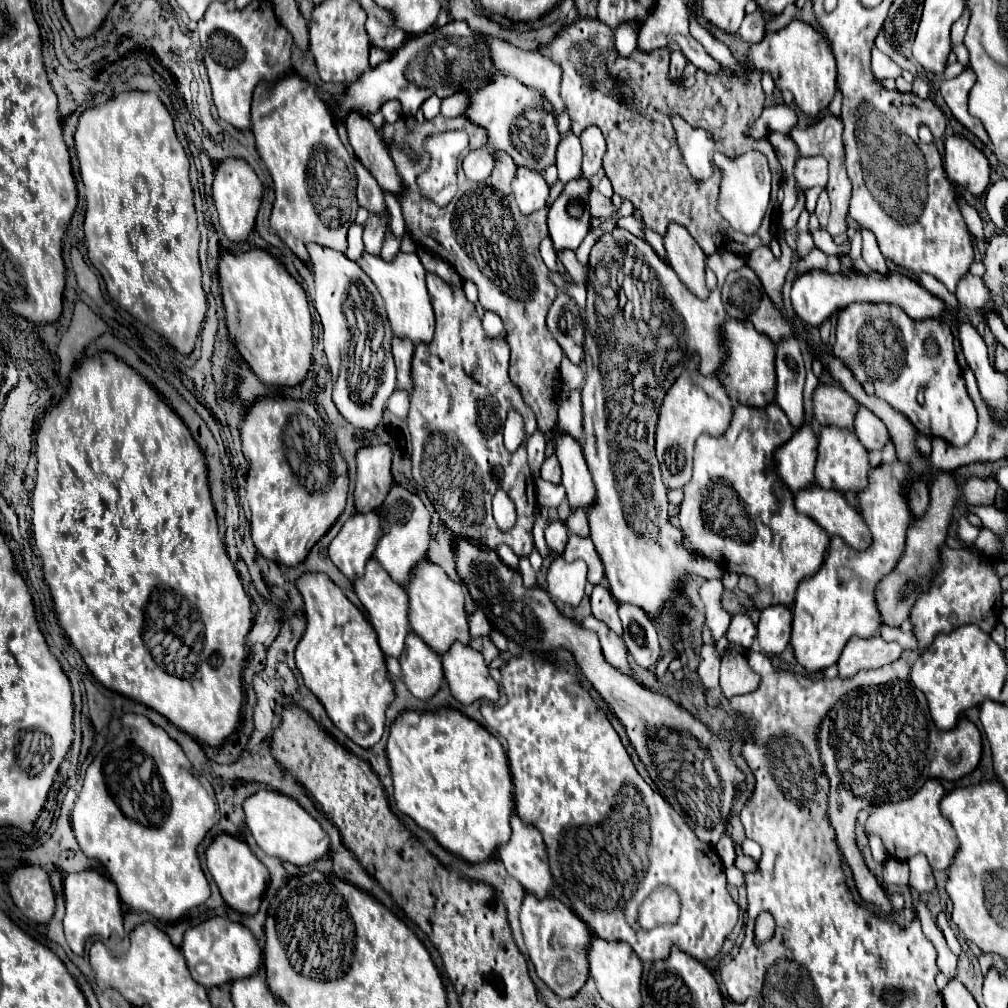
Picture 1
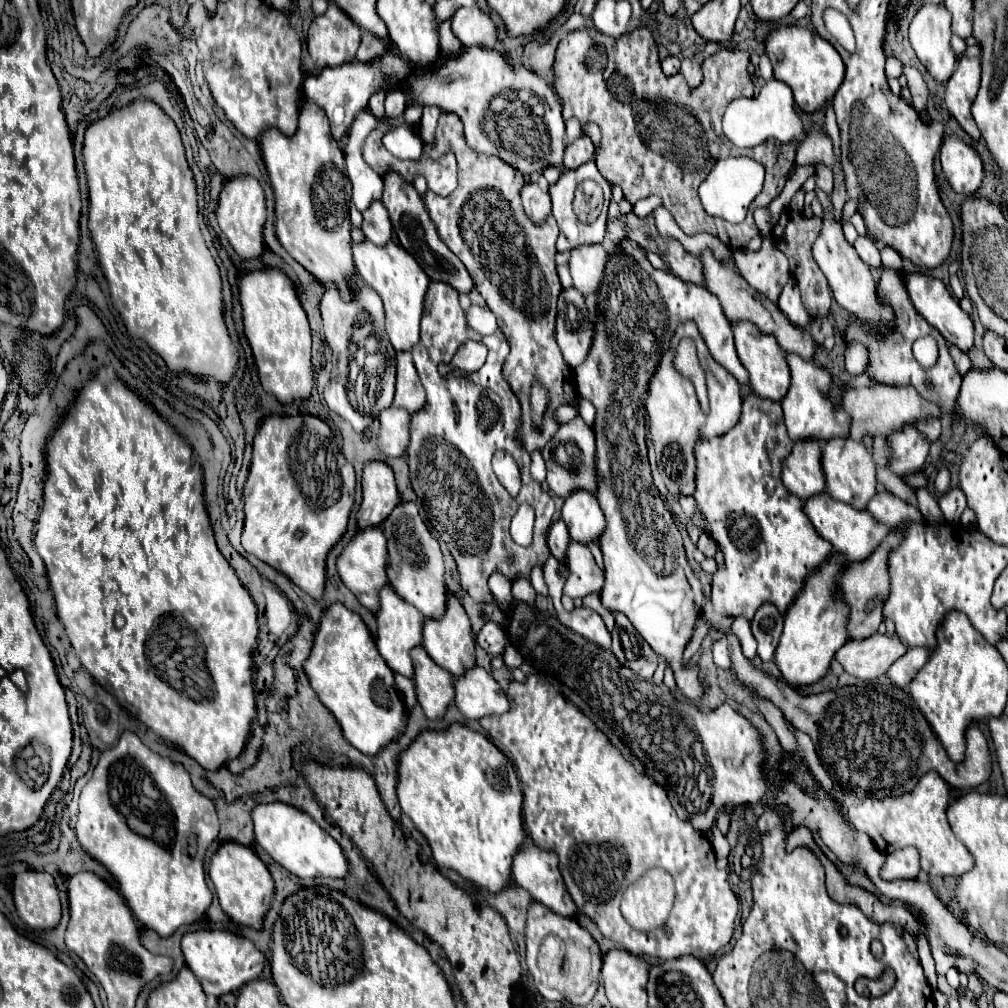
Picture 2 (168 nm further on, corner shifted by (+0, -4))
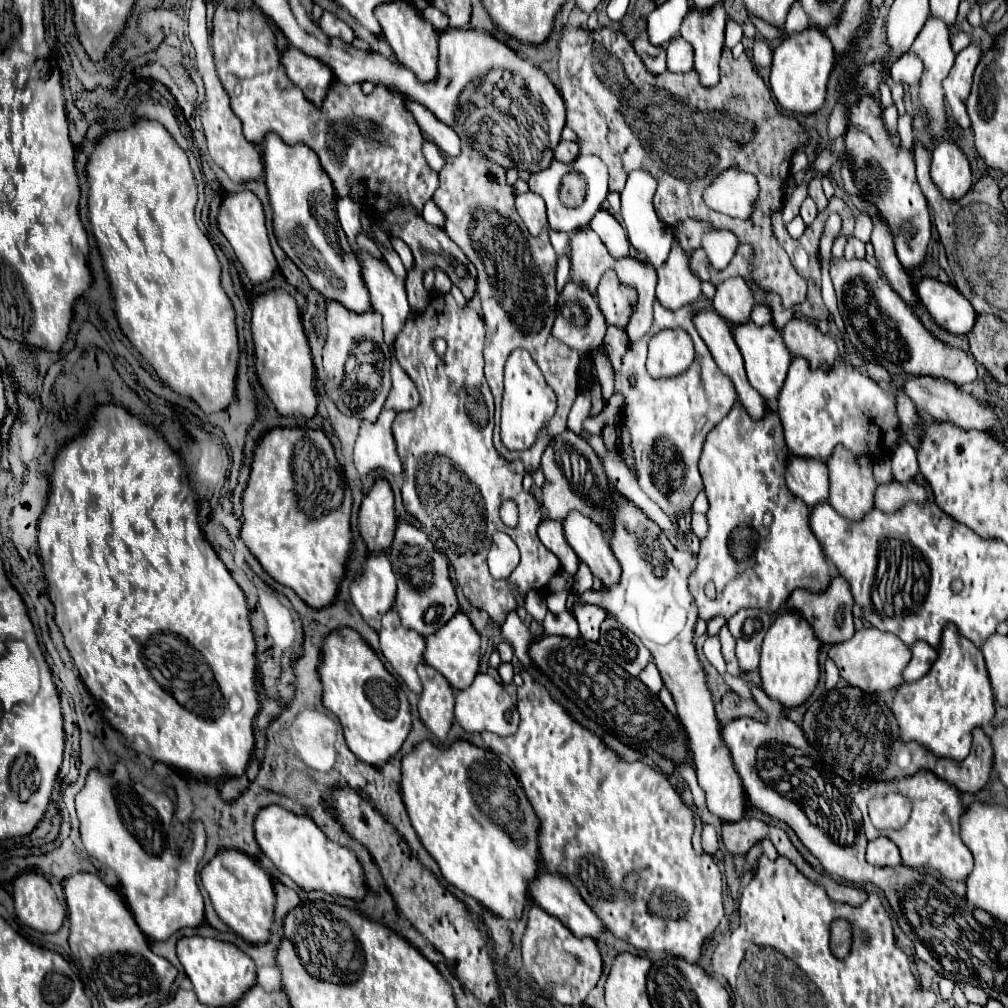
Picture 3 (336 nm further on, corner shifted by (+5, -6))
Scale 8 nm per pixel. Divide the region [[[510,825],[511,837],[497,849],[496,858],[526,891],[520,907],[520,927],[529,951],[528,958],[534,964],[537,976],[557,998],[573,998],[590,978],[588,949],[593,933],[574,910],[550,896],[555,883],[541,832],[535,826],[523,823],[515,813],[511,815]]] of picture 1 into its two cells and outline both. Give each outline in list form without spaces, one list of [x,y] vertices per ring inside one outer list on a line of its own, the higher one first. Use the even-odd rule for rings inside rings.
[[[515,813],[511,815],[510,825],[512,829],[511,837],[506,844],[497,849],[496,858],[505,865],[507,872],[523,885],[526,893],[534,894],[539,901],[544,901],[544,899],[550,897],[555,883],[549,866],[548,850],[543,836],[535,826],[523,823]]]
[[[526,893],[520,907],[520,927],[537,976],[557,998],[570,999],[578,995],[590,978],[588,949],[593,933],[585,921],[556,898],[550,896],[539,901],[534,894]]]

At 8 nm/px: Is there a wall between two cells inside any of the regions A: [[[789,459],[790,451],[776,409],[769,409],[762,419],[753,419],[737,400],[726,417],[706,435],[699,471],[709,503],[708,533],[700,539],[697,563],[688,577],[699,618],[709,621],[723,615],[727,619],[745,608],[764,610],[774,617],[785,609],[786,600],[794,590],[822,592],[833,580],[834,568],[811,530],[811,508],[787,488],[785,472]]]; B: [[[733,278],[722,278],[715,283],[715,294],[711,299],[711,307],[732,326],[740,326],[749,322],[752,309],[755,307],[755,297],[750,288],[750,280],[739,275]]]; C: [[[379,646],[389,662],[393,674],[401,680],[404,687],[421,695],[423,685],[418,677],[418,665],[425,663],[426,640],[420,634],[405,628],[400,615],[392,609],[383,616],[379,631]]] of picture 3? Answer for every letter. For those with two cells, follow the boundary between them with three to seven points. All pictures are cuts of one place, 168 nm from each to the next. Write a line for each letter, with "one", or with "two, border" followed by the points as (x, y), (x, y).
A: one
B: one
C: one

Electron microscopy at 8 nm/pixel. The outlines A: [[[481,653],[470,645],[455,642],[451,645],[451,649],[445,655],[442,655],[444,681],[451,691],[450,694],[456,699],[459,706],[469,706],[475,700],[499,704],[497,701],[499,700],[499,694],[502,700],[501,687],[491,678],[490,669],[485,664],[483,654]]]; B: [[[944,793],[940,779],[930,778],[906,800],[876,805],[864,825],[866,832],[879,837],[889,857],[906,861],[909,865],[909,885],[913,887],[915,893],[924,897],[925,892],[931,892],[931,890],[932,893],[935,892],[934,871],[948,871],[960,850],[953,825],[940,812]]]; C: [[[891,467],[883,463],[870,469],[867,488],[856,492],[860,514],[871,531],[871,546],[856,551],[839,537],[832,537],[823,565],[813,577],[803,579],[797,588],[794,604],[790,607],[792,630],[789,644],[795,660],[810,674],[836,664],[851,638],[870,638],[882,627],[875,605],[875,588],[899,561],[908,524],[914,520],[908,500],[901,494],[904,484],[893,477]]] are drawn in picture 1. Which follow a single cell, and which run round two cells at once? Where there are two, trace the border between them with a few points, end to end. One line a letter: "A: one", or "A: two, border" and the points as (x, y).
A: one
B: two, border (906, 861), (916, 852), (921, 852), (933, 871)
C: one

